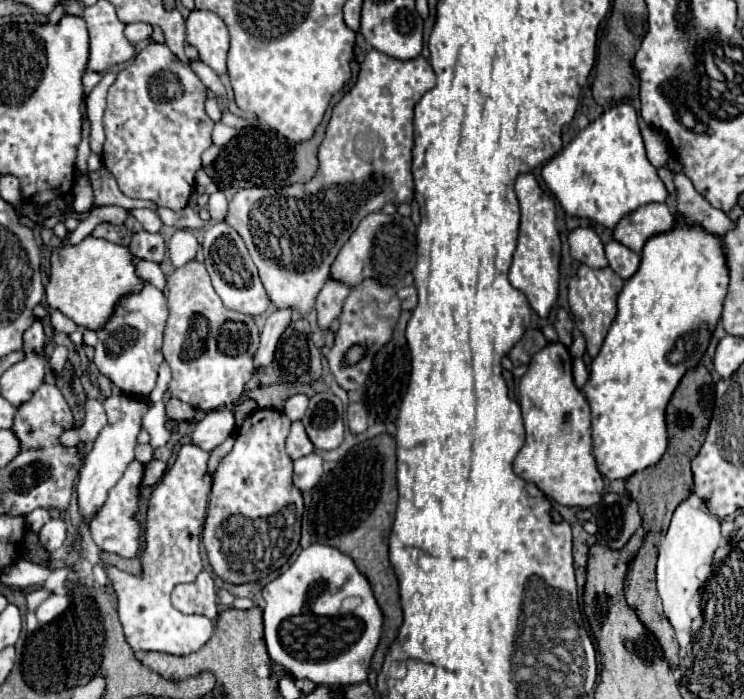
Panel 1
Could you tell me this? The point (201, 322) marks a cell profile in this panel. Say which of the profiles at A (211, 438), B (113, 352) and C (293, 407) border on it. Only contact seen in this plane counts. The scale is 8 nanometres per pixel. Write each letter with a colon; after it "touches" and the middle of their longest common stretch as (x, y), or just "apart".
A: touches (218, 408)
B: touches (165, 324)
C: apart

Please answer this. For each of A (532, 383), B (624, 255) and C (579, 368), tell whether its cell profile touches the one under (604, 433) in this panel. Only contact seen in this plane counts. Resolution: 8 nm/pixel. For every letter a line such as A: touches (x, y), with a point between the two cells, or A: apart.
A: touches (591, 436)
B: touches (636, 270)
C: touches (588, 376)

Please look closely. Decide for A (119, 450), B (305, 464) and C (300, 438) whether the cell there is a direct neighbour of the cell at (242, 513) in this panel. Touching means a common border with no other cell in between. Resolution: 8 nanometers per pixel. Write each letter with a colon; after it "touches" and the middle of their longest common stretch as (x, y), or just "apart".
A: apart
B: touches (292, 479)
C: touches (285, 444)

